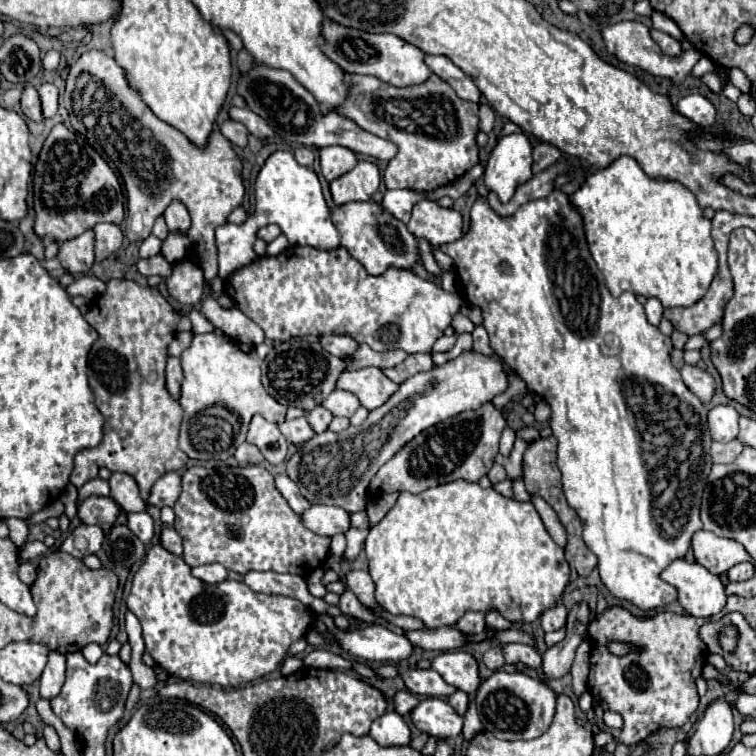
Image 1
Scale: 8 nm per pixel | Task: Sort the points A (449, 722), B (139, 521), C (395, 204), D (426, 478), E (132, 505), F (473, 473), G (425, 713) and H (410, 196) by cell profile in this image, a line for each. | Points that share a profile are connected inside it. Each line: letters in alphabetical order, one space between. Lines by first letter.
A G
B
C H
D F
E

